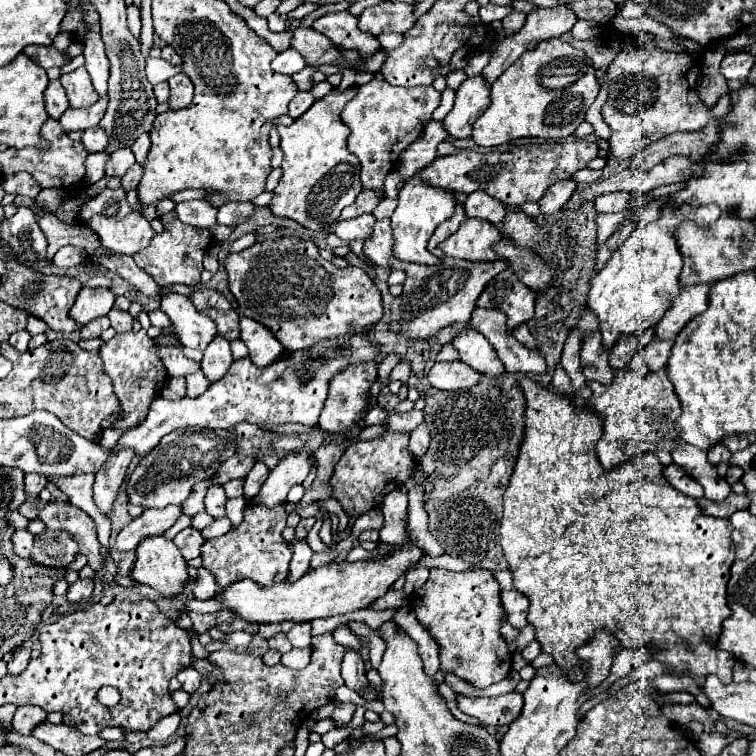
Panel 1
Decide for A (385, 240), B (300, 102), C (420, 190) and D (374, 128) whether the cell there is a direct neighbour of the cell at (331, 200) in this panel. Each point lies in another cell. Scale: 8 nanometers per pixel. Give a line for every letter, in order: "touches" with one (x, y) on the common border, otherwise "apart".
A: apart
B: touches (305, 110)
C: apart
D: touches (348, 137)

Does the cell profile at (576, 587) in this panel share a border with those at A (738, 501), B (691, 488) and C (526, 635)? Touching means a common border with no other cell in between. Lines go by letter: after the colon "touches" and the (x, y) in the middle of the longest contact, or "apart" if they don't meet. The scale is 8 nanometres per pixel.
A: touches (709, 515)
B: touches (675, 488)
C: touches (534, 629)

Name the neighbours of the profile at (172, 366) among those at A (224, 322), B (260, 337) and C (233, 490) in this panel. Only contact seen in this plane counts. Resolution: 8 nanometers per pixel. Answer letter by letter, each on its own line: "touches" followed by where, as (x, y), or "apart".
A: apart
B: apart
C: apart

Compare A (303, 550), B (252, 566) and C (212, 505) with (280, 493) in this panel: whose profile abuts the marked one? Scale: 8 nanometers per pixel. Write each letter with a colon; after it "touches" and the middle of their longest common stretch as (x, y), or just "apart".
A: apart
B: touches (265, 506)
C: apart

